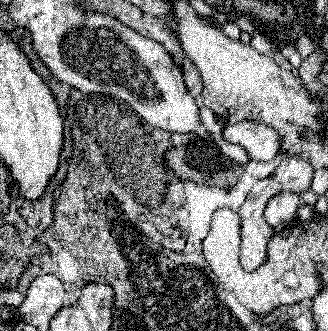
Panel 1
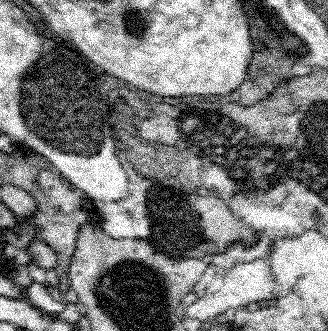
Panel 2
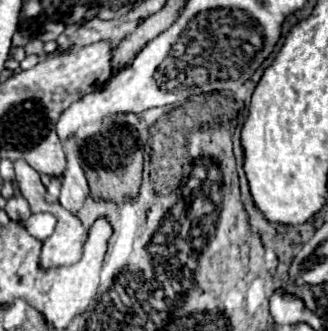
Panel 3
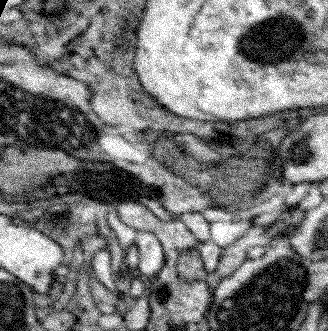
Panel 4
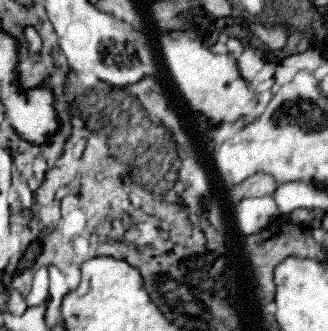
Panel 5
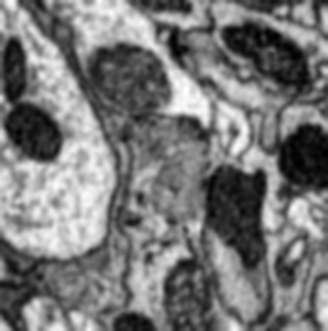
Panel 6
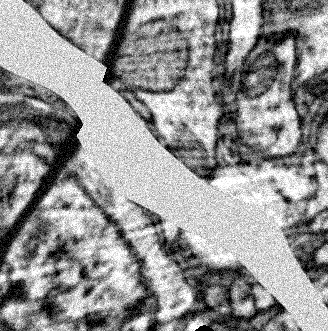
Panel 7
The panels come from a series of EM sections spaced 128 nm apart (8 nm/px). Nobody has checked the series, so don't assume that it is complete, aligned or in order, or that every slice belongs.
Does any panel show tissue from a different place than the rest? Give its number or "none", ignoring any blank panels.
7

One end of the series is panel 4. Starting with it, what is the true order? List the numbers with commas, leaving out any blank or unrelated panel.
4, 6, 2, 3, 1, 5

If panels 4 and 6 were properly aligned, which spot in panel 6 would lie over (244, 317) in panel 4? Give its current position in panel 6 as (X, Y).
(299, 69)

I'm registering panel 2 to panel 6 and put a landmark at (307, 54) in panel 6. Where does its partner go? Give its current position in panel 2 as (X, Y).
(32, 275)

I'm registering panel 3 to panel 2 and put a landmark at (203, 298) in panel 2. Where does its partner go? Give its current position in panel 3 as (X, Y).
(37, 190)

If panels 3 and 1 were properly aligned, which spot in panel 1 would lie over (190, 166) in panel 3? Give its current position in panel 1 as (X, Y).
(131, 188)

